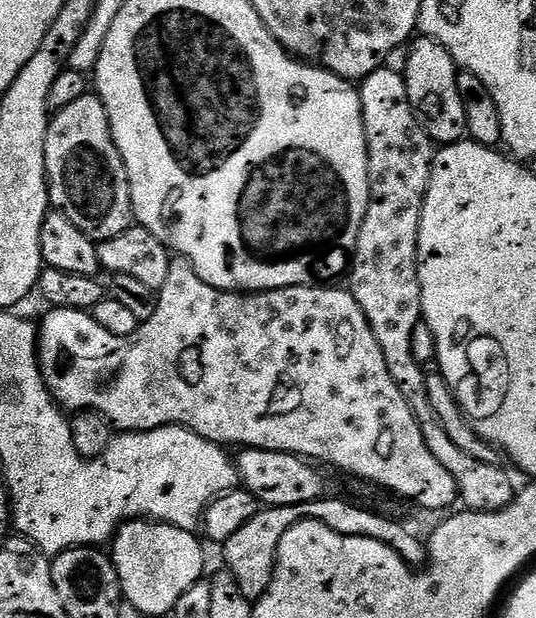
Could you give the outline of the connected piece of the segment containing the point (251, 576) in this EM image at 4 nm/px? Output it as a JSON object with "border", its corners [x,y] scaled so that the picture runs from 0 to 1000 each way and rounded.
{"border":[[[500,819],[485,824],[485,828],[472,841],[465,841],[444,859],[427,867],[427,874],[414,879],[416,903],[424,908],[422,921],[450,945],[450,958],[470,971],[479,971],[502,951],[513,924],[517,906],[517,887],[524,880],[524,867],[547,854],[547,848],[567,843],[567,830],[543,822],[522,819]]]}

